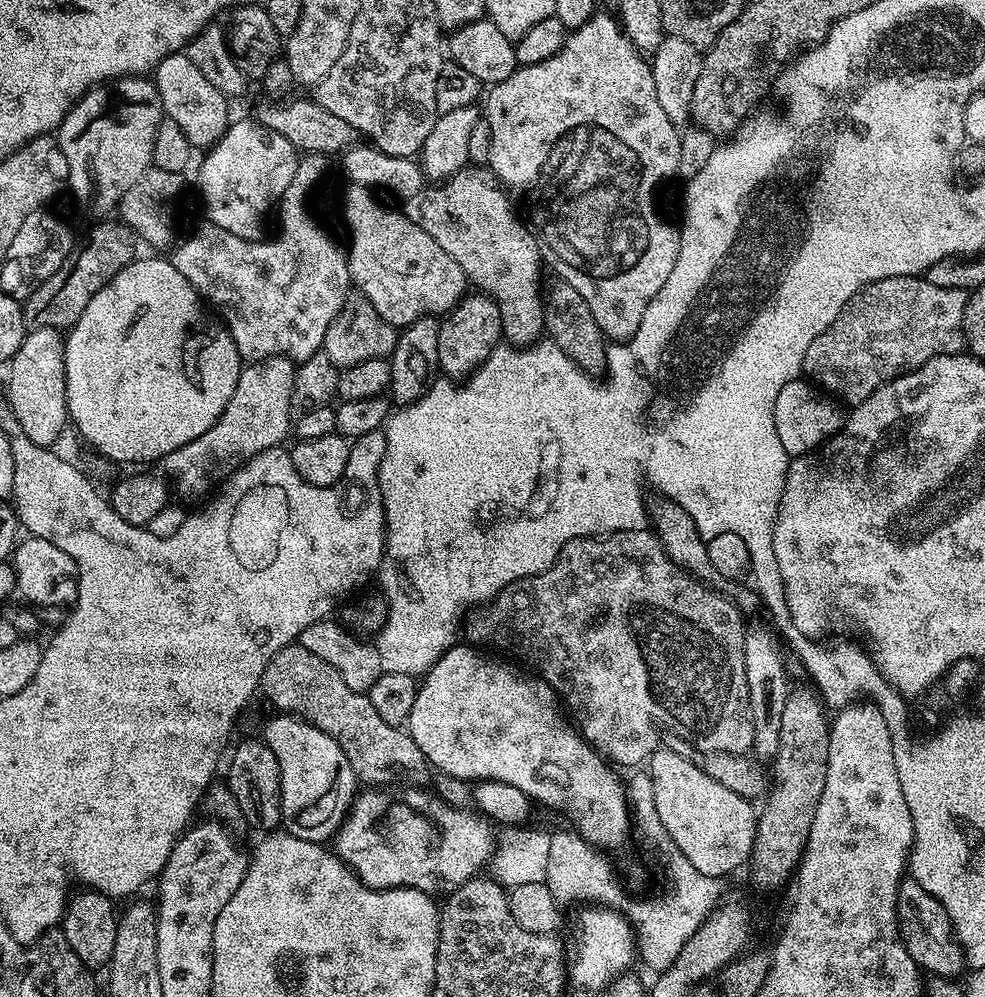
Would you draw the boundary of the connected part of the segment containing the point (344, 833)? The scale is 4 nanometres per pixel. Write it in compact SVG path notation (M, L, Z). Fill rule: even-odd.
M368 786L353 799L348 815L340 823L334 837L334 854L348 865L348 869L366 886L371 888L413 888L429 894L447 894L458 890L467 880L473 879L480 867L489 863L494 851L492 844L493 821L476 810L464 806L445 804L431 791L423 792L420 788L408 788L400 796L397 804L392 804L396 796L384 786ZM412 824L424 824L420 828L420 837L416 844L412 841Z

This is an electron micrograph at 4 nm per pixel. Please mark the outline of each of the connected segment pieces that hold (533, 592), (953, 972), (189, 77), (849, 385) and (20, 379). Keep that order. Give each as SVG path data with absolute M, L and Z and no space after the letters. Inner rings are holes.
M639 528L629 532L610 532L595 538L582 540L571 540L566 542L558 550L556 563L547 568L545 572L534 572L531 576L514 580L510 586L506 586L494 600L489 600L479 610L472 610L467 613L466 623L462 628L462 636L469 645L480 646L480 643L489 644L490 647L500 647L504 652L513 652L520 660L529 664L531 671L537 677L552 687L553 692L562 701L563 707L570 713L575 727L578 729L584 740L595 748L605 760L621 769L635 769L643 765L643 758L638 758L638 724L634 724L634 706L644 706L644 694L648 694L648 686L652 692L665 704L665 709L671 711L672 716L678 716L682 722L688 723L688 727L694 722L700 735L694 738L695 745L699 748L712 751L726 751L728 753L743 754L749 753L753 747L753 722L749 714L749 683L746 680L745 664L745 634L746 627L743 613L737 608L734 601L701 584L696 577L690 575L685 568L680 568L666 554L664 547L660 545L655 531Z
M906 878L900 883L896 913L900 923L902 942L910 958L914 958L914 962L921 970L932 976L940 976L943 980L951 981L960 978L960 975L961 977L965 975L964 947L960 944L960 939L956 937L956 931L952 928L942 902L926 894L926 890L922 890L922 886L918 886L916 880Z
M172 53L164 58L153 69L152 81L160 93L163 115L182 126L182 132L195 149L206 150L224 136L232 120L232 114L228 112L229 99L203 77L187 53Z
M891 276L867 284L862 291L852 297L847 306L834 318L834 322L814 342L804 355L803 375L813 385L819 386L825 393L842 399L848 406L866 402L874 390L883 384L889 384L894 378L905 376L915 368L922 367L939 356L954 356L965 351L964 311L968 301L968 292L962 288L946 290L934 286L920 276Z
M33 327L25 335L18 354L7 361L8 389L6 395L22 434L43 448L55 445L55 440L69 423L66 402L66 362L64 361L65 337L54 328Z

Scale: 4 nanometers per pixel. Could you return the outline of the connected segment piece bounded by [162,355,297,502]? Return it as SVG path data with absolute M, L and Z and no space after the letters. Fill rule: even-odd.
M285 355L267 356L264 360L254 360L241 367L238 386L234 386L234 394L230 394L230 402L226 402L226 410L222 410L218 422L214 422L214 426L210 426L210 430L206 430L206 434L198 434L198 438L194 438L194 442L186 442L186 446L178 446L178 450L166 454L163 458L163 475L170 481L175 495L177 492L181 496L181 498L179 497L181 501L203 501L209 493L219 489L220 485L229 476L235 474L243 464L250 462L250 458L271 448L281 447L285 443L284 439L287 438L288 432L290 436L290 425L294 420L292 391L294 390L296 369L297 365Z

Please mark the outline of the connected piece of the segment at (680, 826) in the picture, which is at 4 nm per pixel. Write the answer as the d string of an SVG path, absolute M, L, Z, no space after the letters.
M661 747L650 757L650 775L654 786L654 806L662 826L678 844L682 854L702 874L724 878L727 872L749 863L756 837L757 809L747 800L722 786L721 782L699 769L694 762Z

